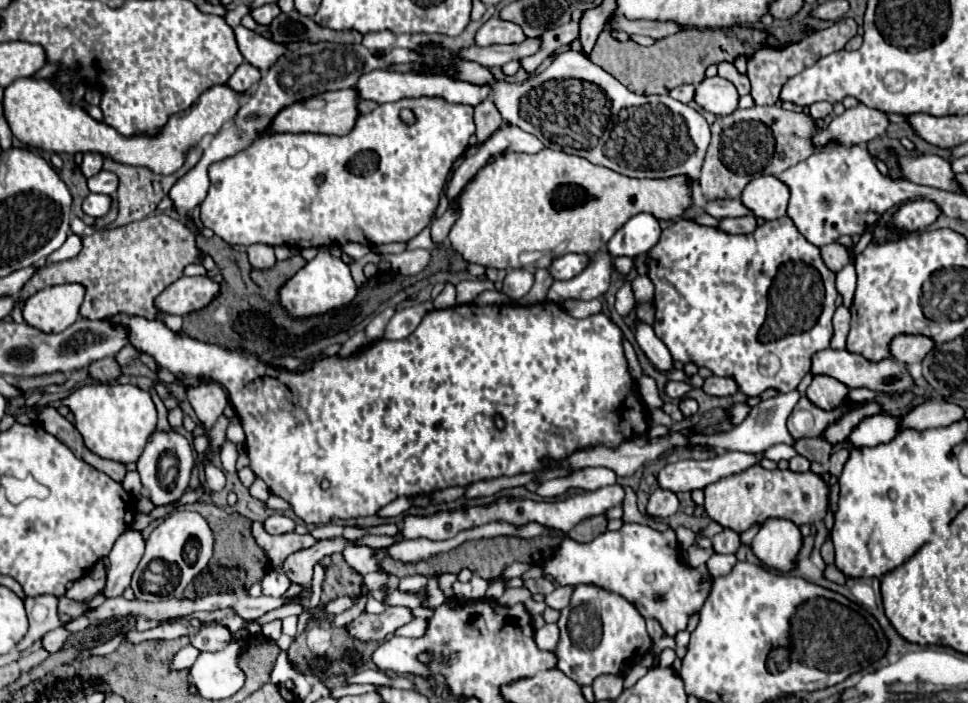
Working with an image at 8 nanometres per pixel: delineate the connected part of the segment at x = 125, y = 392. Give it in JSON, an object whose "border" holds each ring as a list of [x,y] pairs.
{"border":[[[91,384],[75,390],[67,400],[59,400],[55,406],[59,404],[67,404],[71,408],[75,414],[75,428],[93,454],[121,464],[139,460],[149,436],[157,426],[157,410],[149,392],[137,386]]]}

